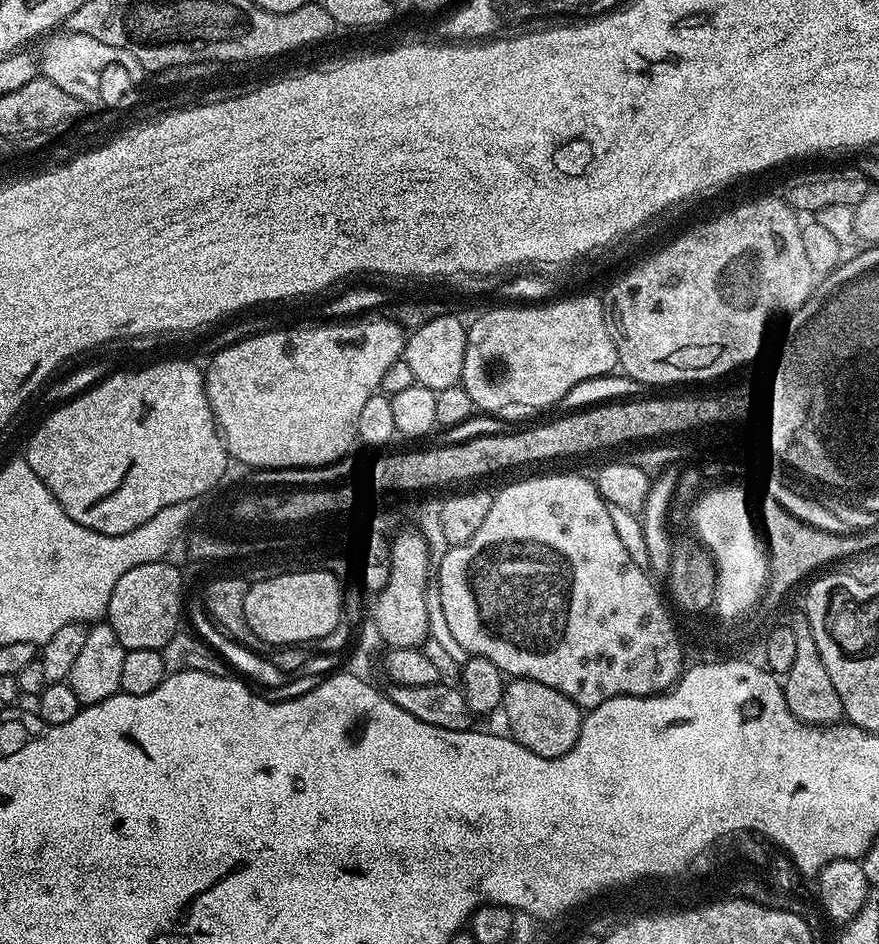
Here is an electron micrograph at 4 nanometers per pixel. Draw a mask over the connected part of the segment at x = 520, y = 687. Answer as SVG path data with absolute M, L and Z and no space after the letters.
M512 678L504 685L502 713L508 719L507 731L511 739L517 740L523 748L529 748L538 754L541 760L559 760L578 742L580 731L584 725L585 713L579 704L574 703L566 694L554 690L550 686L540 684L534 679Z

